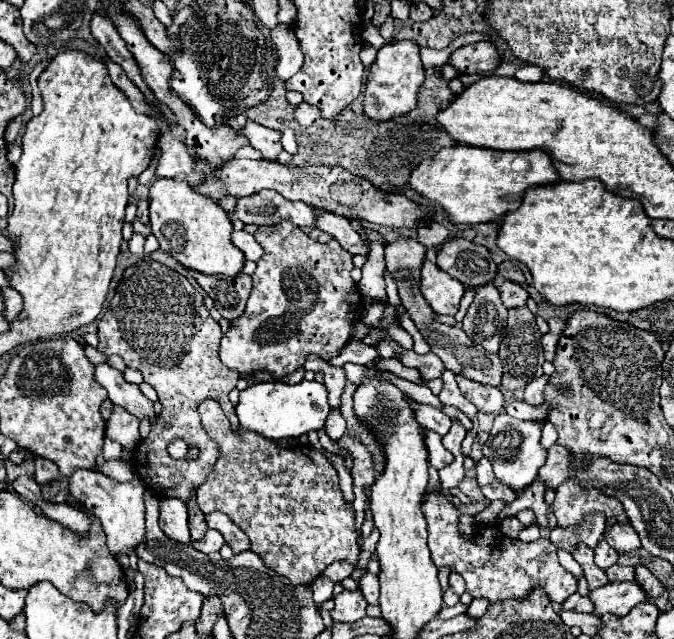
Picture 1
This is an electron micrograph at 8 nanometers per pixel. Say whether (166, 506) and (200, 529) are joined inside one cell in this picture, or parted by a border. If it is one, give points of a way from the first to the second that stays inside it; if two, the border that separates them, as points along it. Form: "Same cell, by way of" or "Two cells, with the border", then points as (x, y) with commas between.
Two cells, with the border (189, 506), (187, 507), (187, 513), (189, 514), (188, 522), (190, 538), (193, 541)

